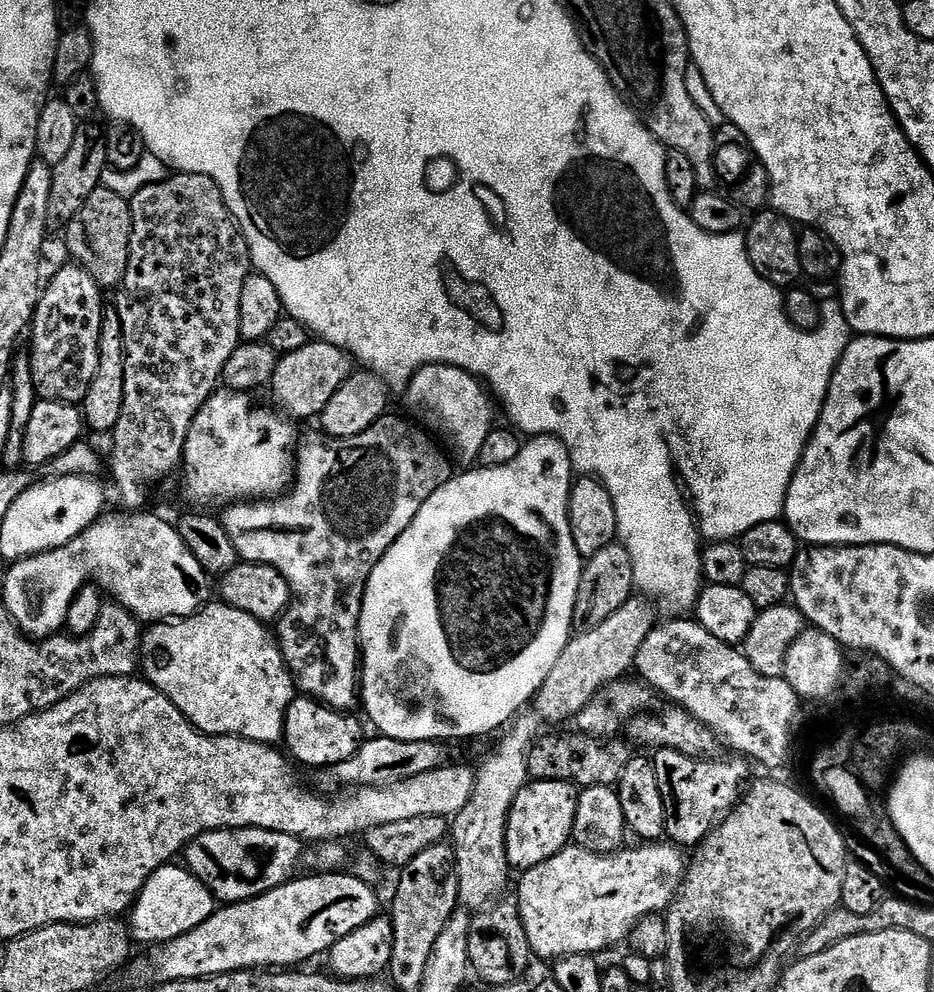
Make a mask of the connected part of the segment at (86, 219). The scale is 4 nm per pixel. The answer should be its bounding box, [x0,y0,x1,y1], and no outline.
[66,186,131,289]

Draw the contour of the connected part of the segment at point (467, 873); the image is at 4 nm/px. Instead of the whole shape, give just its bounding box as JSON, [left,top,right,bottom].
[450,743,530,910]

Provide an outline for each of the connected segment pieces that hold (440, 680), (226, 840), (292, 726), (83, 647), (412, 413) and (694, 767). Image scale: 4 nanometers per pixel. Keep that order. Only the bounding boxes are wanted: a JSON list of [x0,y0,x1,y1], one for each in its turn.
[[360,434,585,742],[183,828,302,905],[283,694,362,770],[60,603,142,700],[404,364,494,465],[654,748,749,846]]

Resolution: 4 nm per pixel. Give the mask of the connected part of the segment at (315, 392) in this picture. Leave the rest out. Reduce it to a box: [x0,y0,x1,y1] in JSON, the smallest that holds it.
[270,338,354,417]

